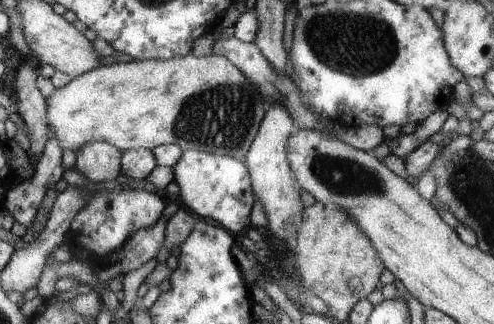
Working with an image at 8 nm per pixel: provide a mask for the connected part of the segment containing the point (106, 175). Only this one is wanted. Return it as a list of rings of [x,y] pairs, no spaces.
[[[87,142],[76,151],[74,169],[89,181],[111,181],[121,175],[122,151],[107,142]]]

